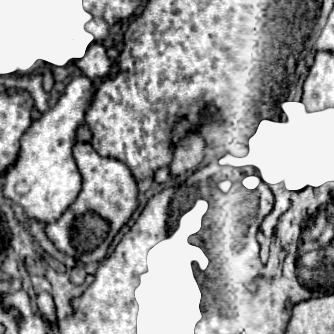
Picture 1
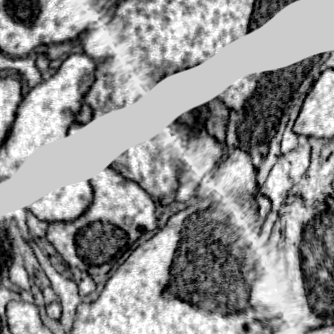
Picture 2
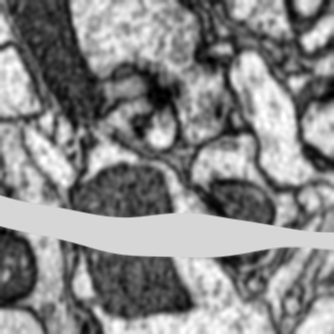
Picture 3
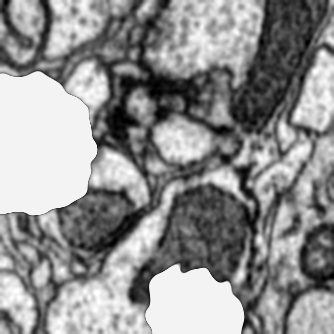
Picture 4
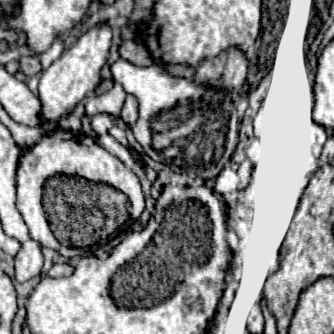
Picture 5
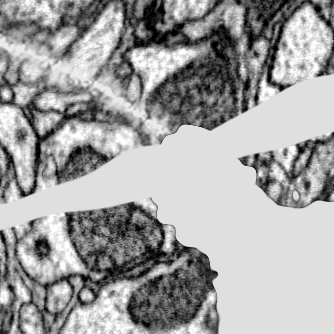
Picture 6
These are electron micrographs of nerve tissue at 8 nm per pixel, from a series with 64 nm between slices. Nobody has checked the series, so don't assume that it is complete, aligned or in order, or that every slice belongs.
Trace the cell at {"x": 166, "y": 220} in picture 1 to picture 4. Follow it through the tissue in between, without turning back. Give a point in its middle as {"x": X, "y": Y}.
{"x": 132, "y": 329}

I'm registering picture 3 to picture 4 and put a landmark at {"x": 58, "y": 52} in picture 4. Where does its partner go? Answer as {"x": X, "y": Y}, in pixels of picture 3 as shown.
{"x": 276, "y": 36}

